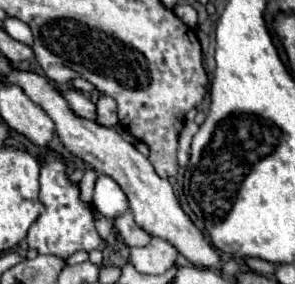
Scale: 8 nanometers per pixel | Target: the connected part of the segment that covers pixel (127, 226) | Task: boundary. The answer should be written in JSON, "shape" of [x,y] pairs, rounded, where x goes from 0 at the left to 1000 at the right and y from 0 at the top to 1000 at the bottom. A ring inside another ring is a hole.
{"shape":[[[431,739],[417,761],[403,761],[403,768],[390,775],[390,796],[397,796],[397,810],[403,810],[417,852],[424,852],[437,873],[458,873],[458,866],[464,866],[464,873],[498,866],[505,845],[512,845],[512,831],[458,789],[451,754],[444,754],[437,739]]]}

